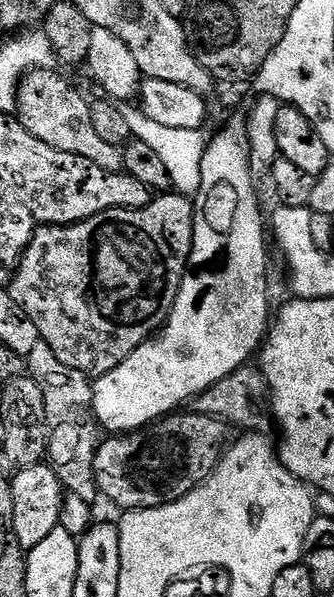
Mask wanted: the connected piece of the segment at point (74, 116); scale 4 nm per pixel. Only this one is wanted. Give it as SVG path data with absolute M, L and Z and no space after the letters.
M57 69L33 70L22 76L18 86L16 117L24 129L36 140L44 140L48 148L56 148L60 152L72 152L72 156L84 156L96 164L96 168L104 168L110 174L122 170L122 150L100 140L96 127L92 124L90 102L68 79L57 74Z

